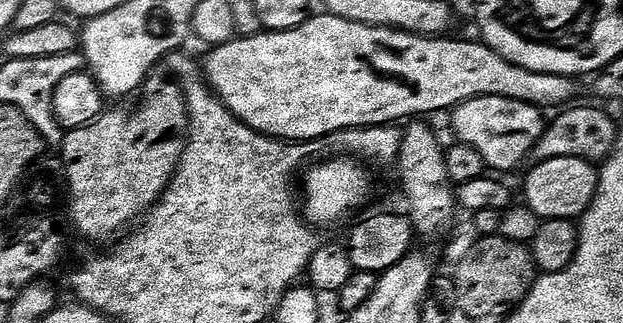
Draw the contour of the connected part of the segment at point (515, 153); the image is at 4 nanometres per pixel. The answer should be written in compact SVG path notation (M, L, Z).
M502 96L473 97L452 109L451 116L453 116L453 132L457 135L456 139L460 143L474 148L485 159L486 165L492 171L494 168L497 172L509 172L512 168L519 167L524 160L528 161L533 147L539 142L547 127L547 116L542 109L522 100L512 100Z

